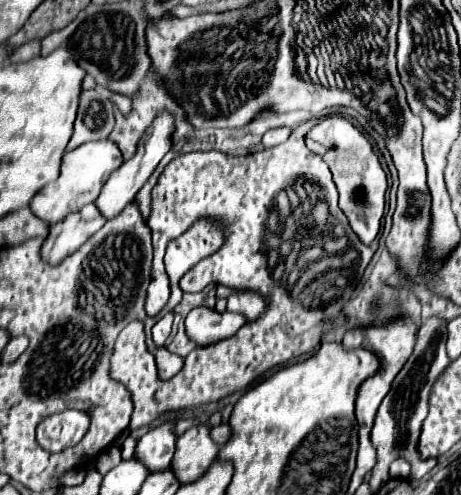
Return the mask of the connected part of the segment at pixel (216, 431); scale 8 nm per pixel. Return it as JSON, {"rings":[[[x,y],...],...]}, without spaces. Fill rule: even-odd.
{"rings":[[[219,425],[219,427],[213,427],[211,431],[209,431],[209,435],[211,435],[211,439],[221,447],[227,439],[229,439],[229,425]]]}

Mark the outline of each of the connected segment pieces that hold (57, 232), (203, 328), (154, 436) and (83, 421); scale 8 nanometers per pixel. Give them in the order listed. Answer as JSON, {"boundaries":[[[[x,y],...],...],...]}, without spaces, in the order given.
{"boundaries":[[[[91,203],[77,213],[67,215],[63,221],[51,225],[47,239],[41,247],[41,259],[45,263],[59,265],[65,257],[75,253],[93,233],[105,225],[97,207]]],[[[195,307],[185,317],[187,335],[197,345],[211,345],[223,341],[225,337],[235,335],[243,323],[245,317],[241,313],[219,313],[209,307]]],[[[163,423],[139,439],[135,447],[135,459],[139,459],[149,473],[157,473],[169,469],[173,451],[175,451],[173,423]]],[[[67,409],[43,419],[37,427],[37,441],[49,453],[59,453],[67,447],[77,445],[91,425],[87,411]]]]}

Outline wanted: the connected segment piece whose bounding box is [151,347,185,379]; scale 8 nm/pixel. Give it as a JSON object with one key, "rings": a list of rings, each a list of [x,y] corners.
{"rings":[[[157,347],[151,351],[153,355],[157,355],[157,365],[159,365],[159,375],[161,379],[171,379],[173,375],[177,375],[183,369],[183,357],[167,351],[165,347]]]}

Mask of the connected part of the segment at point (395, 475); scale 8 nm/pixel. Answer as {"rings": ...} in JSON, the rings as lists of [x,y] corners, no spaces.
{"rings":[[[402,457],[394,460],[389,468],[390,478],[393,479],[407,479],[410,475],[411,466]]]}

